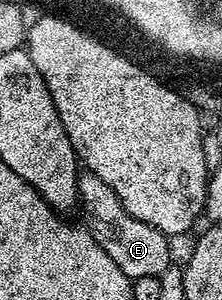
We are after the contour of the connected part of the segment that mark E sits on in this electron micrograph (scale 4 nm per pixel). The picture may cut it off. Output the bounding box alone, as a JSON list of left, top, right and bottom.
[77,171,170,279]

